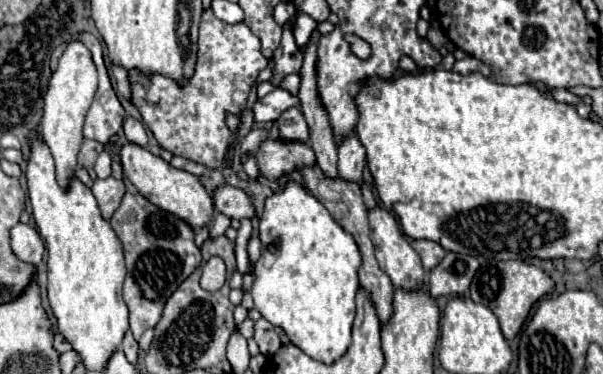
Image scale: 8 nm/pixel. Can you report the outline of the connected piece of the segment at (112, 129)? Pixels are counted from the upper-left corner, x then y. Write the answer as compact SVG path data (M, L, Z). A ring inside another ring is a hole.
M79 34L77 36L81 42L87 44L87 48L93 54L97 72L99 72L99 86L97 86L97 96L93 98L93 104L85 116L85 126L83 126L83 136L97 140L101 144L107 144L109 138L113 134L117 134L117 130L123 124L123 116L125 110L111 86L105 62L103 62L103 48L99 44L99 40L91 34Z

